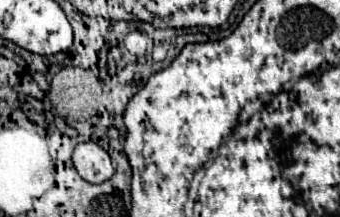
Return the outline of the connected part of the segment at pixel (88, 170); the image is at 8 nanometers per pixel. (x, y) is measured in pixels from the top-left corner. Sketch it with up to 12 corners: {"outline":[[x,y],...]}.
{"outline":[[79,143],[73,165],[89,183],[115,173],[109,153],[97,143]]}

